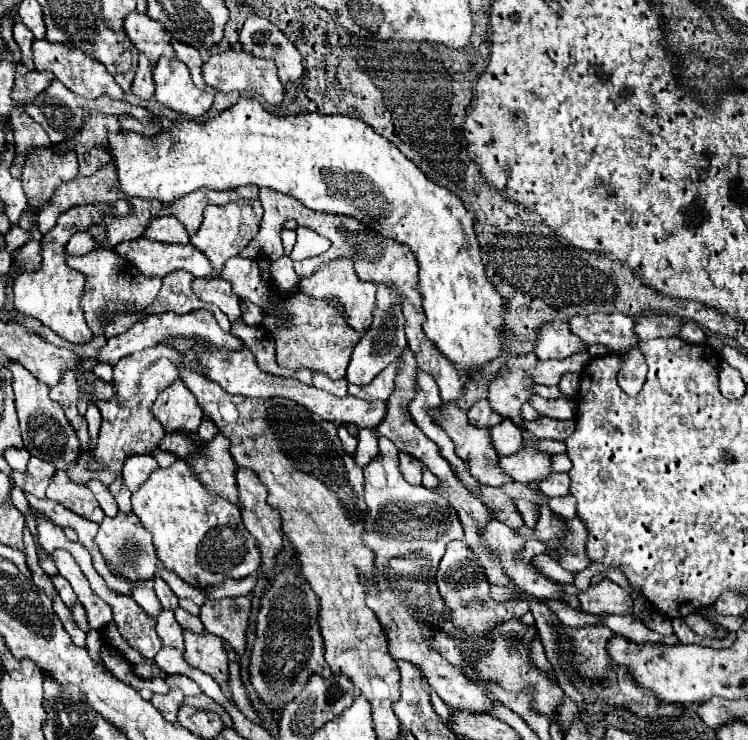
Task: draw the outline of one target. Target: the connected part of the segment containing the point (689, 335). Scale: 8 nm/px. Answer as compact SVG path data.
M687 321L687 323L683 323L683 325L679 327L679 337L683 337L683 339L689 341L689 343L705 343L705 341L707 341L703 329L701 329L699 325L691 323L691 321Z

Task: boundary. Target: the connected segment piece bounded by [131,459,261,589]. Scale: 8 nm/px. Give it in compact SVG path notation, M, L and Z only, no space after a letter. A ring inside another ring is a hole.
M177 459L167 469L155 469L131 499L135 515L153 533L161 563L189 585L209 589L227 577L247 577L261 567L261 551L245 529L239 507L211 493L187 461Z

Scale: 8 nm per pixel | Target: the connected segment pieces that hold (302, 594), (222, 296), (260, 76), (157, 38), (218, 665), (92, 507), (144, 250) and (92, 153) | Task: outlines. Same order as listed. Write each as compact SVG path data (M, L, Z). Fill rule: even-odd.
M285 569L269 581L269 587L261 597L261 607L257 611L255 643L249 657L249 681L259 701L273 715L281 715L285 705L305 689L311 675L319 673L327 679L331 677L331 669L325 665L323 659L323 637L321 637L321 627L317 625L317 615L319 615L319 597L313 593L309 581L301 575L299 569Z
M195 279L193 281L193 291L197 293L197 297L201 301L217 305L229 317L229 321L241 319L239 297L233 293L229 281L225 281L225 279L209 279L209 281Z
M227 49L221 53L211 55L205 63L203 63L203 79L207 85L219 89L219 91L249 91L251 95L257 95L261 99L265 99L271 105L281 103L283 99L283 85L277 77L277 69L273 65L273 61L267 59L259 59L243 49L235 51L235 49Z
M137 11L129 13L125 17L125 33L131 43L153 63L157 63L161 55L169 59L175 57L175 51L171 47L171 33L159 21L153 21L147 15L141 15Z
M185 629L185 661L189 661L189 665L209 673L225 691L225 695L229 695L227 689L227 653L223 647L223 639L217 635L211 635L207 631L203 631L201 635Z
M65 471L55 473L55 477L49 485L49 491L47 491L47 499L53 499L53 501L65 505L73 513L77 513L89 521L95 521L95 523L99 523L105 517L99 503L93 497L93 493L83 485L75 485L67 477Z
M141 237L141 239L135 239L135 241L123 241L123 243L115 245L113 251L121 259L129 261L131 265L135 265L145 277L159 277L159 279L163 279L167 273L177 271L177 269L189 271L195 277L209 277L211 273L215 273L215 267L209 261L209 257L203 251L195 249L195 245L191 245L191 243L187 243L187 245L165 245L165 243L147 241L145 237Z
M91 111L85 117L85 123L81 131L75 133L69 145L63 145L61 149L75 149L79 157L79 175L93 175L97 169L109 163L109 153L105 153L105 141L109 129L111 133L117 133L121 129L117 115L103 115L97 111Z

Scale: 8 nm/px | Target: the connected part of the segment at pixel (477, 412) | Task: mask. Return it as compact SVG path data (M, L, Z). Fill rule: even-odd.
M481 399L479 403L475 403L467 415L469 415L469 421L477 427L493 427L503 421L503 417L495 409L491 409L487 399Z

